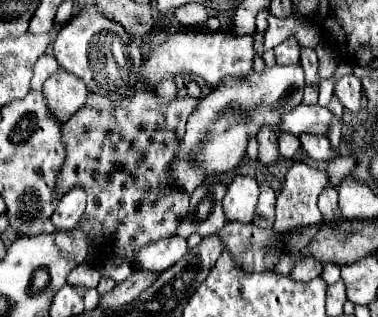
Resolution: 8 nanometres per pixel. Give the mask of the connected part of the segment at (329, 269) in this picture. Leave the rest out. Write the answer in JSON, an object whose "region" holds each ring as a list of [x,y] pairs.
{"region":[[[324,264],[324,272],[322,272],[322,278],[328,282],[328,284],[334,284],[340,280],[340,266],[338,264]]]}

